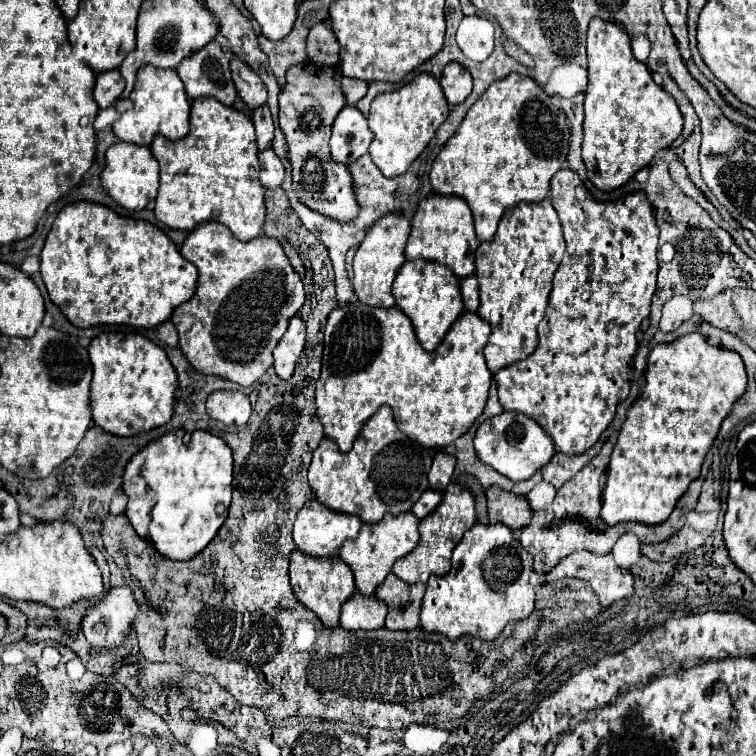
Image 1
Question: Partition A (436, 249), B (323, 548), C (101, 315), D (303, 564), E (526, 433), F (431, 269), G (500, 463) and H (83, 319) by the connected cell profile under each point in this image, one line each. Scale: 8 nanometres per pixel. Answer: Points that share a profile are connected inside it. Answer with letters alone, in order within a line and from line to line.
A
B
C H
D
E G
F

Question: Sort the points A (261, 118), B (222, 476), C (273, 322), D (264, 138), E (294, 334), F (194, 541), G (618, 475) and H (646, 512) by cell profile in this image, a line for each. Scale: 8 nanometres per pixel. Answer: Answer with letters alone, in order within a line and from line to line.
A D
B F
C
E
G H

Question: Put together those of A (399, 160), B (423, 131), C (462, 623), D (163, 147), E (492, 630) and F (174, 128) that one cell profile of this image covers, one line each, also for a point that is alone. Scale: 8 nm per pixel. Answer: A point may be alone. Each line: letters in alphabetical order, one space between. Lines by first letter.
A B
C E
D
F

